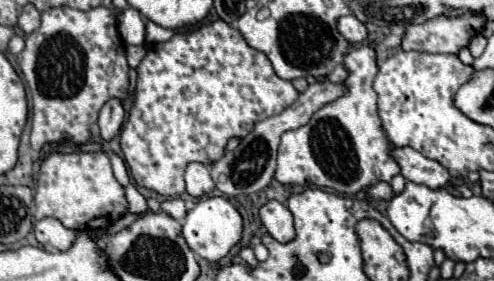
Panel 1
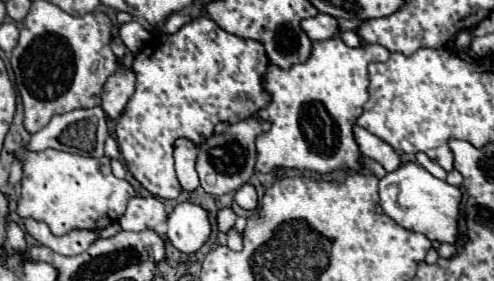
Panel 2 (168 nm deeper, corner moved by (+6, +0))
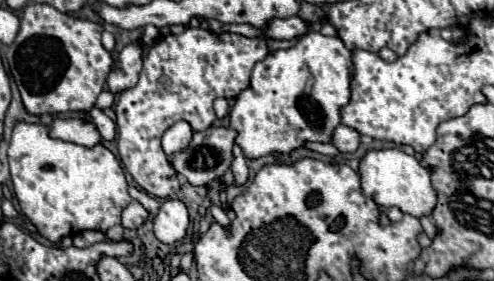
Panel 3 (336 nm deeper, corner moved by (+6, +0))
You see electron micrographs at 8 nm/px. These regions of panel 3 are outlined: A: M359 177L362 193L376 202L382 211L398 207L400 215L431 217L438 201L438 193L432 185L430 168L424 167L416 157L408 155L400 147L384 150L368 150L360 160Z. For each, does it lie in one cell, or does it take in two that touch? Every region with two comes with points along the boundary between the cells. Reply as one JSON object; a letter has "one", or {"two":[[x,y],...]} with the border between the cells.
{"A":"one"}

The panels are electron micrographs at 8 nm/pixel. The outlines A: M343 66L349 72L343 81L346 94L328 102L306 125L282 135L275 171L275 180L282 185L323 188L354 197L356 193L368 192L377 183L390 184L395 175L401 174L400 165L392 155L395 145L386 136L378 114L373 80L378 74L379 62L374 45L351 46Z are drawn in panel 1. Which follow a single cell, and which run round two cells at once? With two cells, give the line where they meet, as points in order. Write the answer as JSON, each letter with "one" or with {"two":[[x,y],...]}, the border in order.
{"A":"one"}

